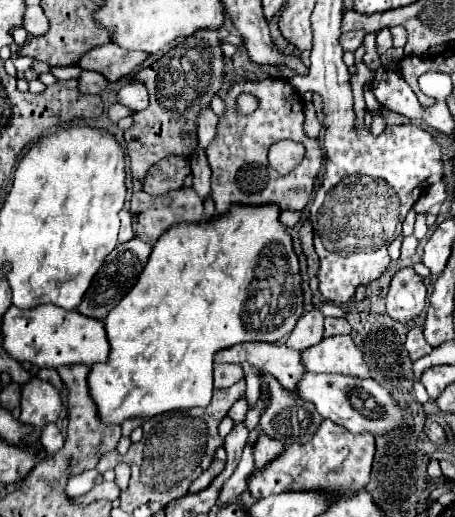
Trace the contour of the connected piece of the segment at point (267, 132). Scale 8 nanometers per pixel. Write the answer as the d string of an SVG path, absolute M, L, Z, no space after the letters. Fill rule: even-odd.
M266 78L262 82L236 84L228 92L226 116L220 118L218 136L206 150L210 168L212 168L212 200L220 216L228 214L232 204L248 204L248 206L278 204L282 210L302 210L308 204L316 174L324 164L324 156L316 140L304 134L302 110L304 110L302 100L298 98L290 82L282 78L274 78L274 80ZM242 92L248 92L258 98L258 108L246 116L236 112L236 98ZM278 140L294 140L294 142L306 144L306 156L302 164L286 176L280 176L274 168L270 168L266 158L270 144Z

